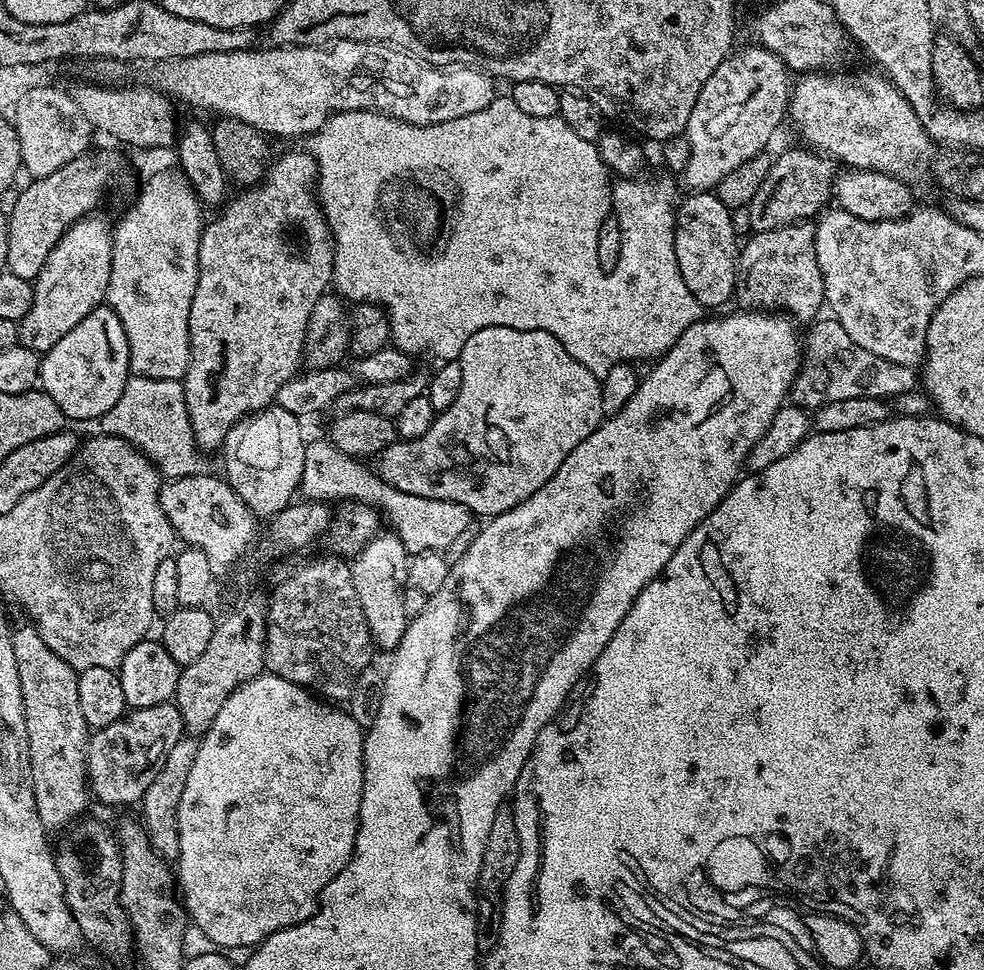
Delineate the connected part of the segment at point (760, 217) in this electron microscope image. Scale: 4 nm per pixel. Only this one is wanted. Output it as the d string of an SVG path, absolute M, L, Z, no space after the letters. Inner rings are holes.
M804 146L799 147L773 159L770 174L766 174L762 186L758 186L758 194L754 194L754 198L748 203L753 233L774 230L785 224L811 221L829 207L833 199L833 184L838 175L838 165L829 156Z

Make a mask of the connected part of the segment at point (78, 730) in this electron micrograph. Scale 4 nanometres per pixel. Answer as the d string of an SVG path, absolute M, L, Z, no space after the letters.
M24 622L12 634L14 658L18 658L18 682L22 682L22 706L26 714L26 730L30 738L30 770L32 771L32 789L34 802L38 806L38 818L49 829L71 825L77 818L83 817L90 801L88 783L88 737L90 729L86 718L82 718L82 705L78 703L78 673L36 633L31 623Z

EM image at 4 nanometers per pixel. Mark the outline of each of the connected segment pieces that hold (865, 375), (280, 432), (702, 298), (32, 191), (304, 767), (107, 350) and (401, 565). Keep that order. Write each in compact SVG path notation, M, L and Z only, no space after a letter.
M817 319L809 327L813 328L809 330L808 336L806 332L806 355L796 381L792 383L791 403L805 410L815 410L826 406L826 402L843 402L846 398L863 396L891 398L917 387L918 376L913 369L886 362L886 358L878 358L870 354L870 350L862 350L862 346L858 346L858 342L854 342L854 338L842 330L837 320L824 319Z
M269 406L248 413L232 427L230 434L226 434L222 445L223 479L228 481L234 494L246 502L257 518L275 516L293 503L294 497L300 492L306 443L300 424L301 417L290 414L290 410Z
M715 191L692 192L684 201L679 201L675 209L674 252L677 255L678 269L690 294L700 303L701 309L720 310L724 303L733 299L736 291L736 257L738 255L738 235L732 225L732 213L716 197Z
M96 152L66 162L62 170L29 179L8 212L7 271L18 274L18 278L35 281L42 266L50 258L50 250L58 246L62 234L83 216L93 215L104 200L104 195L116 184L124 172L124 156L120 152Z
M261 674L247 680L218 710L218 718L208 731L199 737L194 754L194 766L190 766L190 775L186 777L186 790L182 790L182 802L178 802L178 838L180 855L175 857L174 871L179 895L182 897L184 911L188 919L203 931L217 949L227 950L234 946L253 947L261 944L267 936L278 930L286 930L298 922L306 922L316 912L320 895L331 880L350 862L356 845L356 835L360 825L360 807L364 789L364 737L365 729L354 722L343 707L333 706L317 698L306 688L300 688L281 676Z
M107 306L95 308L70 334L65 334L56 345L40 357L39 387L54 402L69 421L99 421L118 402L126 386L130 369L130 346L122 318Z
M377 534L351 561L354 590L358 590L358 602L362 602L362 614L366 614L366 626L370 626L373 645L377 649L391 650L402 642L409 617L402 606L402 594L408 584L408 557L404 543L394 534Z

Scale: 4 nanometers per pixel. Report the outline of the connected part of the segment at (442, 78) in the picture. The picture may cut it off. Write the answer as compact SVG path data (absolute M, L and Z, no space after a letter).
M338 40L327 46L261 46L253 47L247 52L234 50L233 52L219 52L218 54L194 54L194 58L178 58L177 60L165 60L159 65L156 72L155 87L163 92L165 96L184 104L189 104L192 108L205 108L208 112L216 112L217 117L229 116L238 118L247 124L253 124L257 130L263 132L265 137L272 136L304 136L311 137L312 133L317 132L328 117L335 112L353 112L354 110L366 110L367 112L381 112L387 116L398 118L407 124L417 124L418 126L430 126L438 122L450 122L450 118L462 118L466 114L475 114L486 106L494 98L492 92L493 77L488 73L480 71L475 66L437 66L428 64L425 60L419 60L408 52L401 52L398 48L393 48L387 44L378 44L366 40Z

